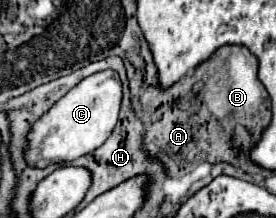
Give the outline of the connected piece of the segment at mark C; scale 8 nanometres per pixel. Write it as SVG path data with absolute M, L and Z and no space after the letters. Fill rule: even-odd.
M114 70L96 72L76 84L62 100L42 114L28 130L24 160L30 168L46 168L50 164L68 164L84 154L94 152L106 142L118 122L122 100L122 84Z

